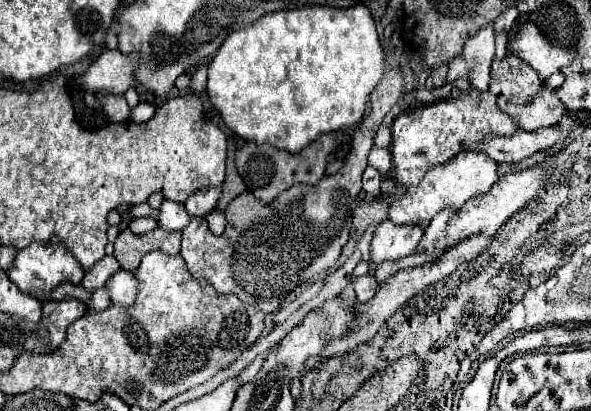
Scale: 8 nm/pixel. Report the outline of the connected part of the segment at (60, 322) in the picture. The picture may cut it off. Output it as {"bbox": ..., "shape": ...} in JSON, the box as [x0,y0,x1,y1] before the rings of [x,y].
{"bbox":[40,299,88,349],"shape":[[[66,299],[66,301],[48,301],[46,305],[42,305],[42,311],[44,313],[40,323],[50,337],[50,349],[56,349],[62,343],[68,325],[84,317],[88,307],[78,299]]]}

